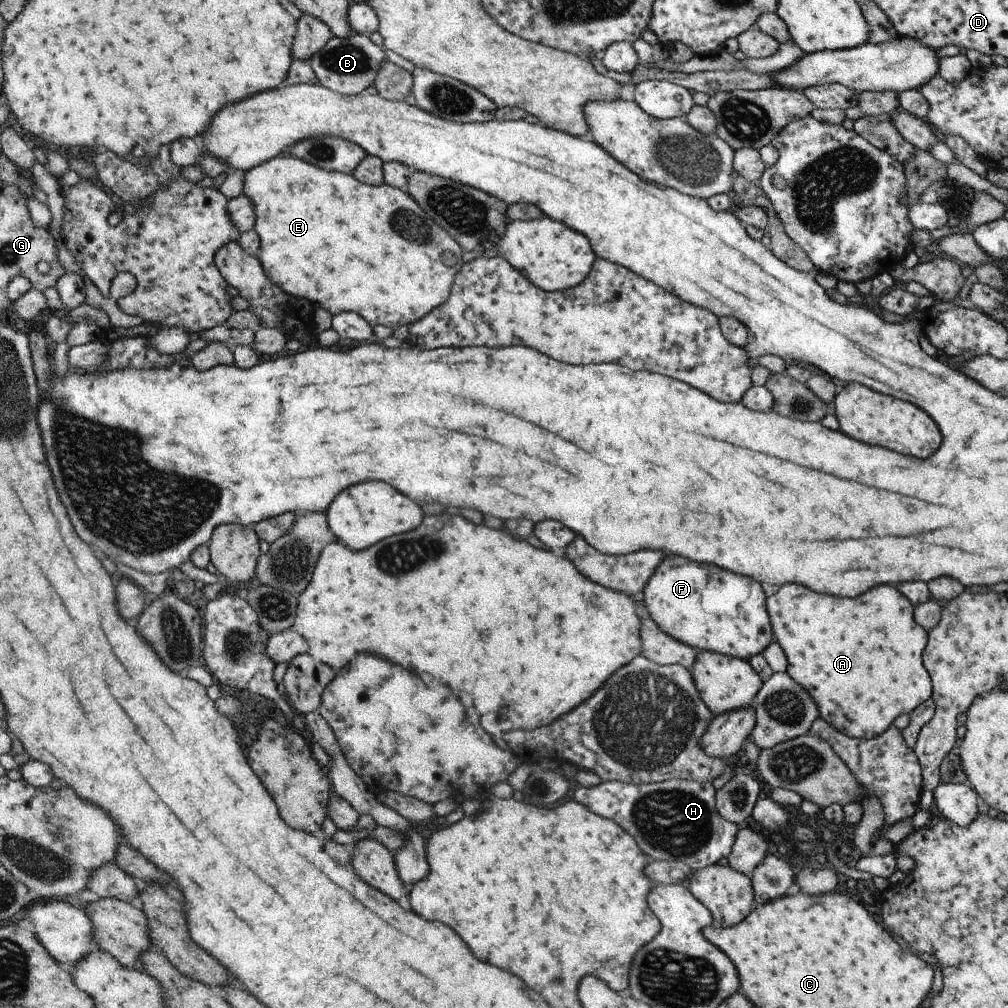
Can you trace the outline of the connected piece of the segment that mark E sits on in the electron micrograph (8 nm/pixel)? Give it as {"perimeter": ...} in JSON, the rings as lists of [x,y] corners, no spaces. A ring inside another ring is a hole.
{"perimeter":[[[283,155],[247,171],[243,194],[246,194],[254,204],[256,214],[254,230],[258,233],[261,243],[258,250],[258,259],[263,264],[264,272],[267,272],[268,278],[287,294],[301,298],[305,302],[310,300],[309,303],[314,306],[318,304],[318,306],[326,308],[332,314],[352,310],[352,312],[360,314],[372,326],[374,324],[384,324],[384,326],[388,326],[393,330],[401,325],[410,325],[410,322],[422,319],[434,308],[448,300],[450,290],[452,290],[454,284],[454,276],[458,274],[464,264],[462,260],[463,249],[460,244],[454,238],[451,238],[444,228],[440,230],[441,227],[424,214],[424,210],[421,210],[417,202],[407,194],[406,189],[395,188],[388,184],[382,184],[381,186],[364,184],[350,174],[337,171],[328,172],[328,170],[312,166],[312,163],[304,162],[300,158]]]}

